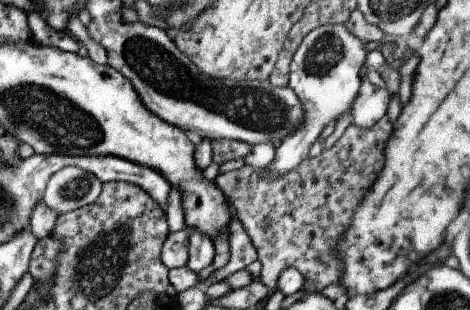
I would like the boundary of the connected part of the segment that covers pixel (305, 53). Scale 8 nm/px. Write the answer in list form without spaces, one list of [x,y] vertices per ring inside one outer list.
[[[344,23],[317,27],[304,37],[292,58],[289,75],[289,86],[304,109],[302,125],[294,129],[294,133],[290,133],[276,148],[274,161],[263,168],[268,177],[280,177],[296,169],[302,160],[306,159],[311,145],[328,123],[336,122],[350,111],[362,85],[362,74],[368,55],[366,44],[366,41],[354,37],[344,27]]]

